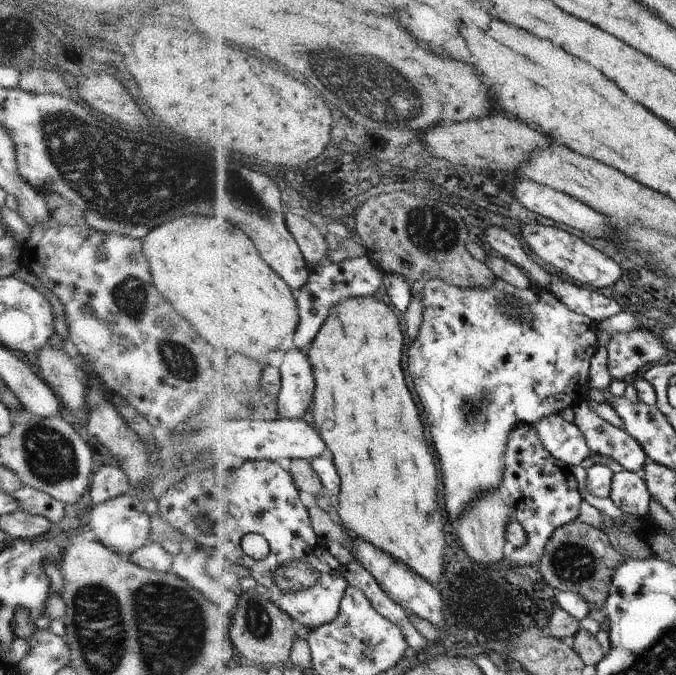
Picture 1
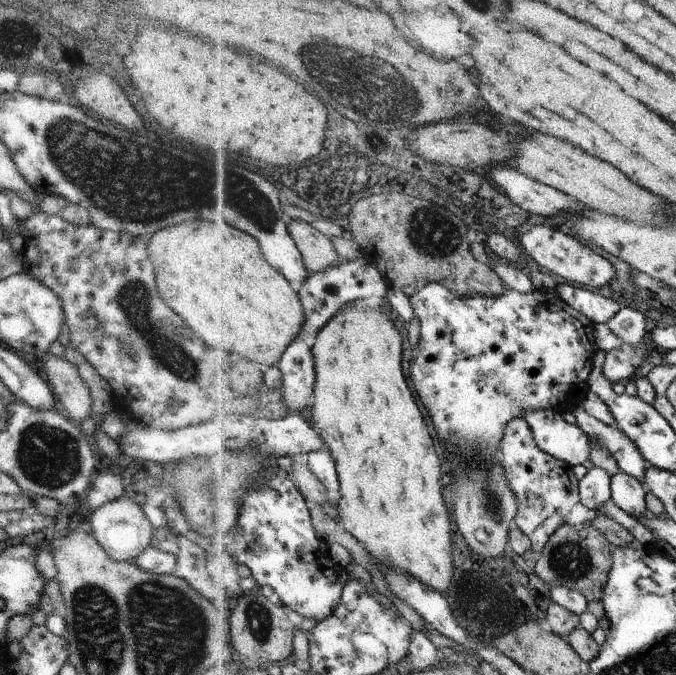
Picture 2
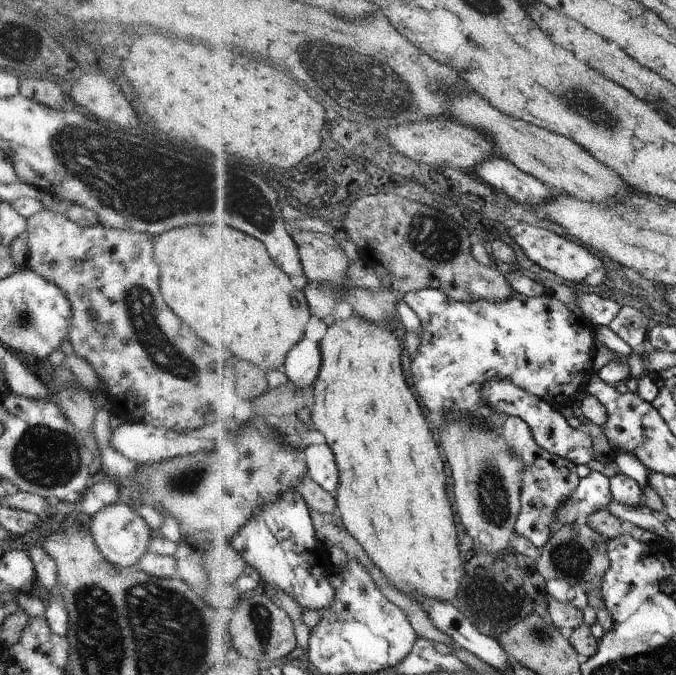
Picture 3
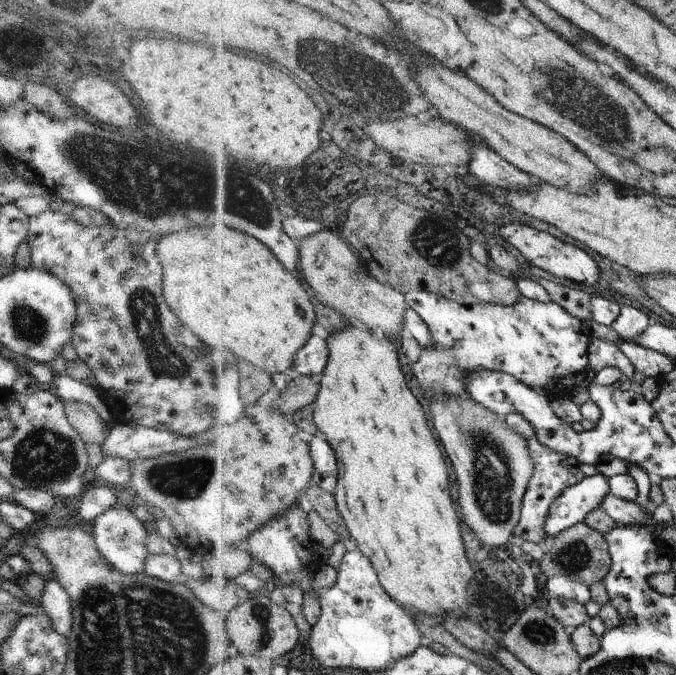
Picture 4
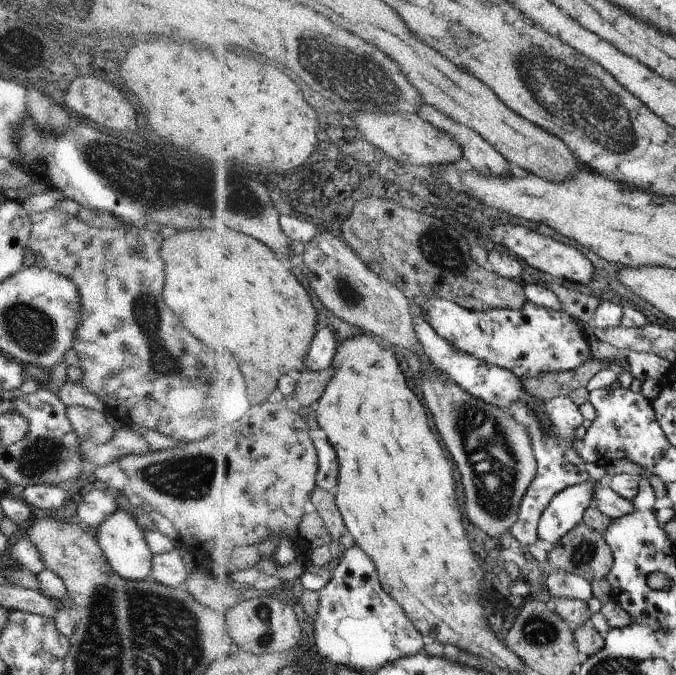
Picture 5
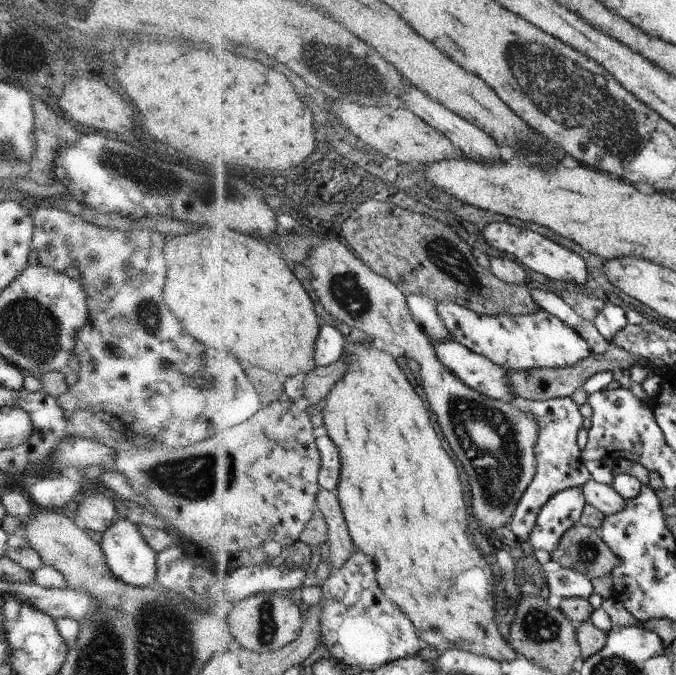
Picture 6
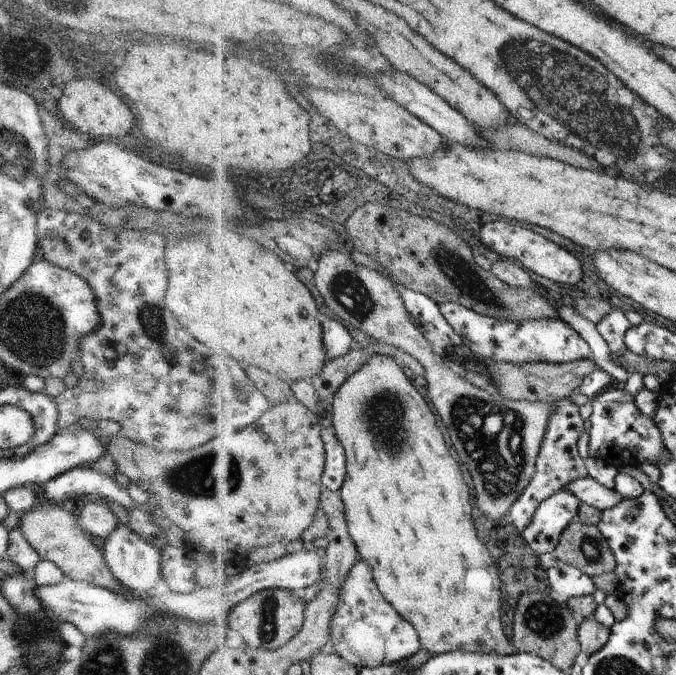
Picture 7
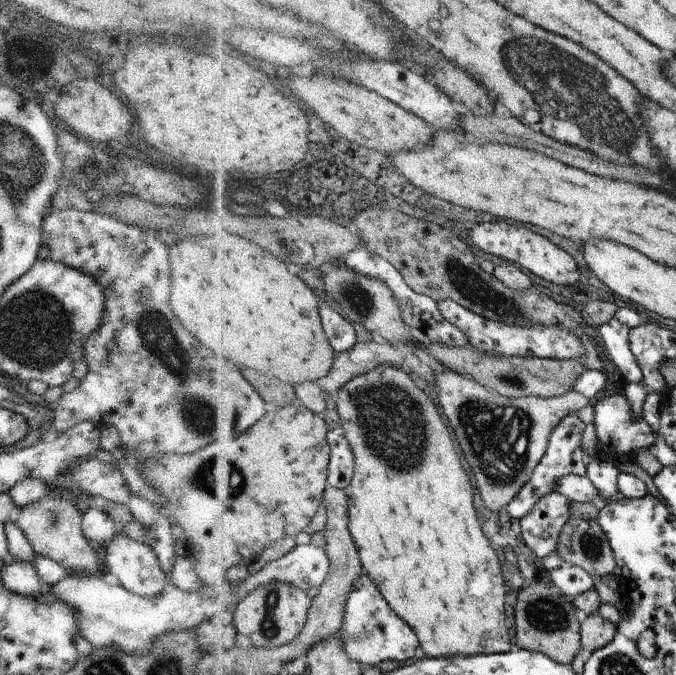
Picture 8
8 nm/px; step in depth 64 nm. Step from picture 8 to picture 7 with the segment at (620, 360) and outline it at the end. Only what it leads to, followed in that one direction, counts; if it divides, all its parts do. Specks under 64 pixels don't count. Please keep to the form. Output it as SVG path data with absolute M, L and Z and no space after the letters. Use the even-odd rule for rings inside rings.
M612 308L612 312L608 312L604 319L596 324L596 328L610 346L614 356L622 356L626 352L624 336L627 334L628 328L631 328L631 321L624 312Z

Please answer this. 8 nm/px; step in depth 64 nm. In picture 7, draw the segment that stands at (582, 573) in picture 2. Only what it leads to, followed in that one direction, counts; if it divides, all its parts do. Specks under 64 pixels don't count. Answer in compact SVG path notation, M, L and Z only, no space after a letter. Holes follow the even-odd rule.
M574 519L553 551L557 560L574 566L589 577L612 572L618 566L615 553L597 526Z

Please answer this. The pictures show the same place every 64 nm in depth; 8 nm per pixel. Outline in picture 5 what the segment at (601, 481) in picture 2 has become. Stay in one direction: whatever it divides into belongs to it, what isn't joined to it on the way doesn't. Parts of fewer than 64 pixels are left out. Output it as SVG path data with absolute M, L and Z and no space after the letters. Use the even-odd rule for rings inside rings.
M589 479L556 494L541 514L537 526L539 539L557 544L582 521L584 512L589 506L594 506L594 490L598 488L598 483L598 480Z

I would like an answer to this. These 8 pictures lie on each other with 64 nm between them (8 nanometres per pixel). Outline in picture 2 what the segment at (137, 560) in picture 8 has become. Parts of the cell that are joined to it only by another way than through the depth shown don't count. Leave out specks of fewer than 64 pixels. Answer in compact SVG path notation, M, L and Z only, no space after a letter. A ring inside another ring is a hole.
M127 495L100 506L92 513L90 523L91 534L95 536L98 544L106 550L112 560L134 563L134 558L140 556L146 547L153 544L154 527L142 512L142 506Z

